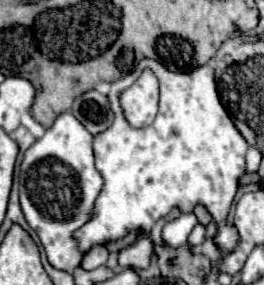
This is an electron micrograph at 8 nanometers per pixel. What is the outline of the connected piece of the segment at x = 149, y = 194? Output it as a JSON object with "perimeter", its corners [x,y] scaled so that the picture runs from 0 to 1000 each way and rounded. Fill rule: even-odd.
{"perimeter":[[[538,207],[470,277],[417,291],[409,347],[432,389],[432,432],[356,481],[364,593],[394,621],[394,656],[364,698],[364,761],[288,811],[303,881],[326,888],[348,860],[439,846],[492,804],[523,811],[538,796],[568,811],[652,726],[720,747],[742,719],[765,719],[818,782],[811,860],[841,895],[879,888],[902,860],[902,804],[864,782],[864,747],[902,635],[932,607],[924,551],[939,502],[833,361],[803,235],[773,228],[720,256],[659,256],[576,207]],[[545,242],[576,242],[606,284],[606,382],[568,446],[508,453],[462,404],[447,333],[462,333]]]}

